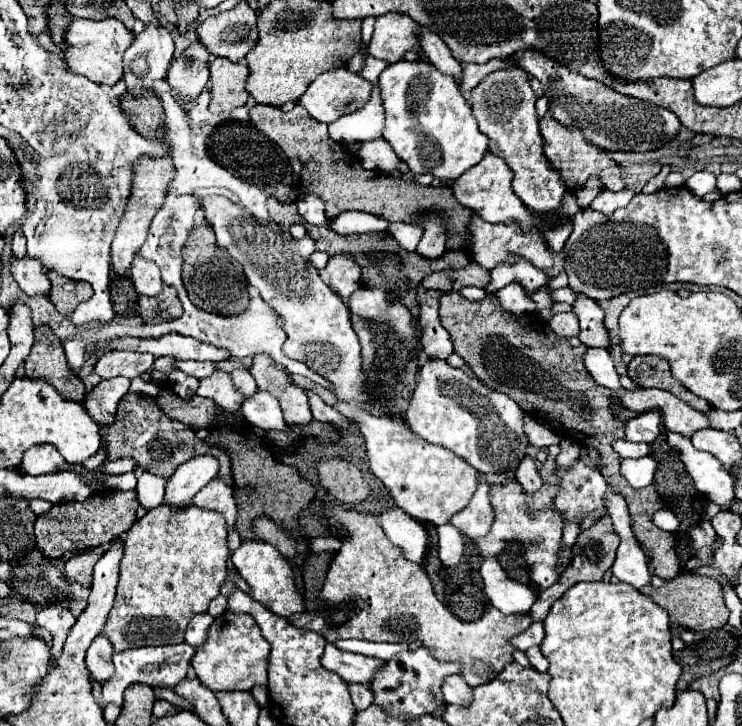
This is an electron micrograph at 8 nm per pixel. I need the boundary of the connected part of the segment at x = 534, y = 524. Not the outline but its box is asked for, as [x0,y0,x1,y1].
[479,481,564,589]

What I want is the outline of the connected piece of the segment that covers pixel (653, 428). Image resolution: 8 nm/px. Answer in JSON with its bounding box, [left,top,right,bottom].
[625,411,661,443]

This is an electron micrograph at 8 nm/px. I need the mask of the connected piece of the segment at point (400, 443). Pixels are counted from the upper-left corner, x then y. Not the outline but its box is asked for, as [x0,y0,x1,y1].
[291,375,481,525]

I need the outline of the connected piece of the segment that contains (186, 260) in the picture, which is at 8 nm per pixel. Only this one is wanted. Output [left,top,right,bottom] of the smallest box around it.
[181,221,249,309]

